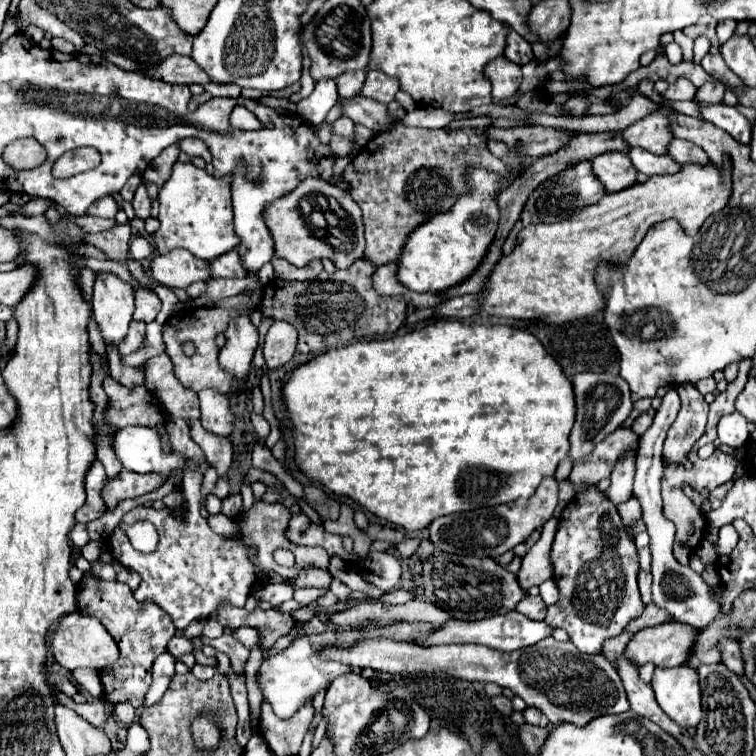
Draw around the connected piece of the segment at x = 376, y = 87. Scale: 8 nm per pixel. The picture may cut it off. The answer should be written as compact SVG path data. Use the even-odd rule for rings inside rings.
M369 70L361 96L375 98L377 102L389 104L399 90L401 90L401 84L397 78L391 78L387 74L383 74L381 70Z

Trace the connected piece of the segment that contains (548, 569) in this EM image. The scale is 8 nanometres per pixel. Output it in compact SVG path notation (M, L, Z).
M551 518L541 532L541 538L533 548L529 548L527 556L523 558L523 566L519 570L519 584L523 590L531 586L539 586L541 582L553 578L553 564L551 564L551 544L557 532L557 518Z

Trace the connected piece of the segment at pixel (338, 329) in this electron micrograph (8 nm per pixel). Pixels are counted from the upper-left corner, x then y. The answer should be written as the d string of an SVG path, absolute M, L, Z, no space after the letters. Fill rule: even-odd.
M357 260L347 270L337 270L335 274L327 274L325 270L317 276L317 280L309 282L289 282L281 278L273 278L265 288L261 302L253 308L249 320L259 330L259 348L253 354L253 366L263 368L263 338L269 326L277 320L291 322L299 332L297 350L303 354L321 354L327 348L345 346L351 340L359 338L379 338L385 334L393 334L401 328L407 316L407 302L401 296L381 296L373 290L371 276L377 270L369 260Z

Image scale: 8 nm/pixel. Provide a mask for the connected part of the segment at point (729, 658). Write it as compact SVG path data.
M723 638L723 664L727 668L731 668L735 674L745 676L745 664L743 664L743 658L741 658L741 648L735 640Z

